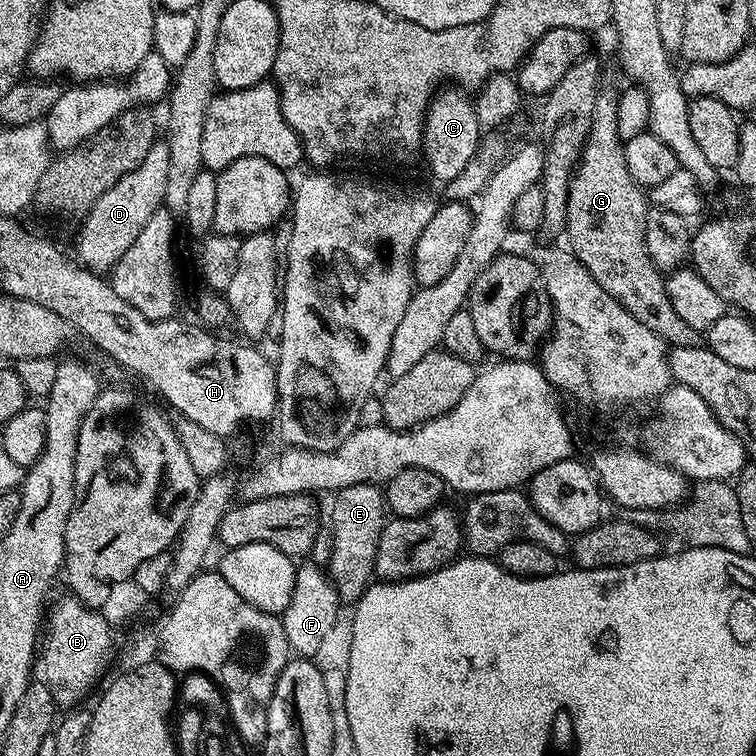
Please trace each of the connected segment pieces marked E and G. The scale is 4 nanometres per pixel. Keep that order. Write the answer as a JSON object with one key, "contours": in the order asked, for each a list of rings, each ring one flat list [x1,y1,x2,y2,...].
{"contours":[[[355,484,340,489,331,500,332,553,326,572,341,601,352,606,374,580,378,538,386,523,386,496,377,485]],[[597,91,594,114,588,127,588,137,572,173,568,187,568,205,564,215,563,235,568,235,566,247,580,259,582,266,590,270,594,282,610,294,642,326,654,330,672,348,695,348,701,343,701,333,686,326,682,318,670,306,670,298,664,289,665,277,654,266,644,241,644,216,650,207,645,189,632,179,626,166,625,141,616,131,618,118,617,93]]]}

